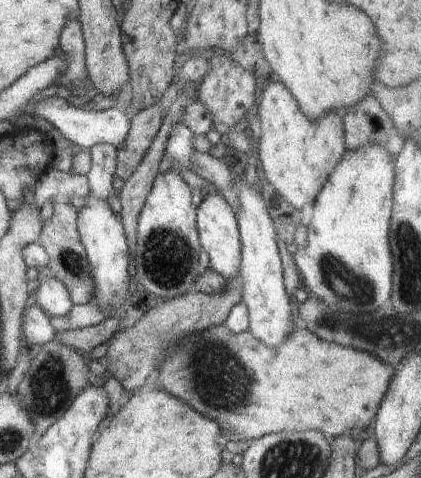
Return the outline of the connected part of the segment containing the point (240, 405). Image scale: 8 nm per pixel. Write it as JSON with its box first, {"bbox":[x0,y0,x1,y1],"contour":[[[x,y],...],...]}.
{"bbox":[155,323,395,442],"contour":[[[221,323],[215,332],[208,334],[201,331],[196,338],[175,339],[173,344],[165,347],[161,363],[155,370],[159,372],[155,381],[157,391],[167,391],[169,395],[181,399],[207,419],[217,419],[219,427],[223,429],[221,438],[228,442],[253,441],[263,437],[265,433],[309,429],[321,431],[323,435],[329,435],[333,439],[345,433],[363,435],[385,397],[395,373],[395,366],[383,363],[370,353],[321,341],[305,328],[290,332],[289,337],[279,347],[265,347],[265,343],[255,339],[248,330],[233,333]]]}

